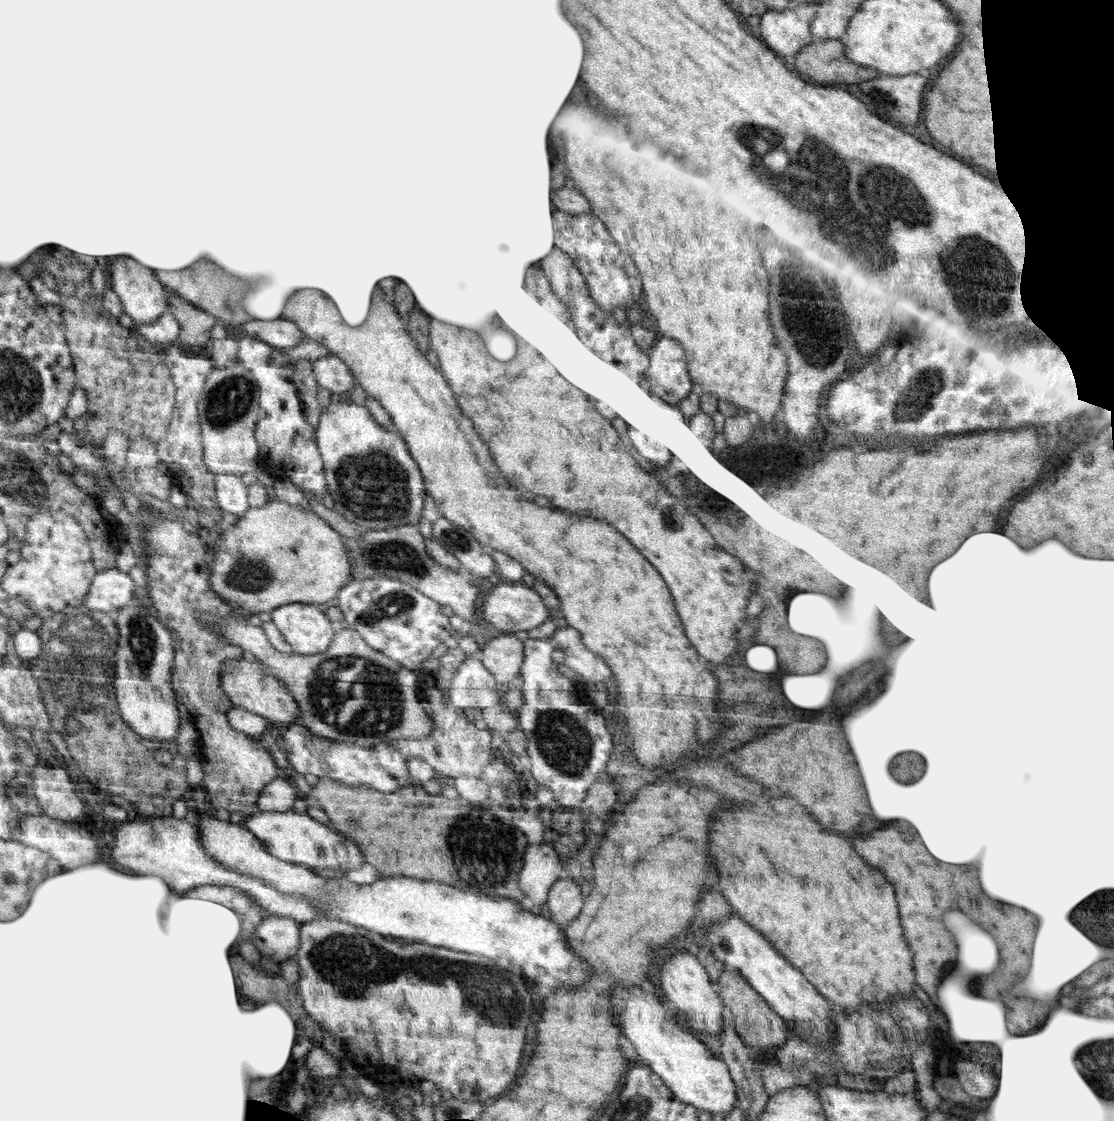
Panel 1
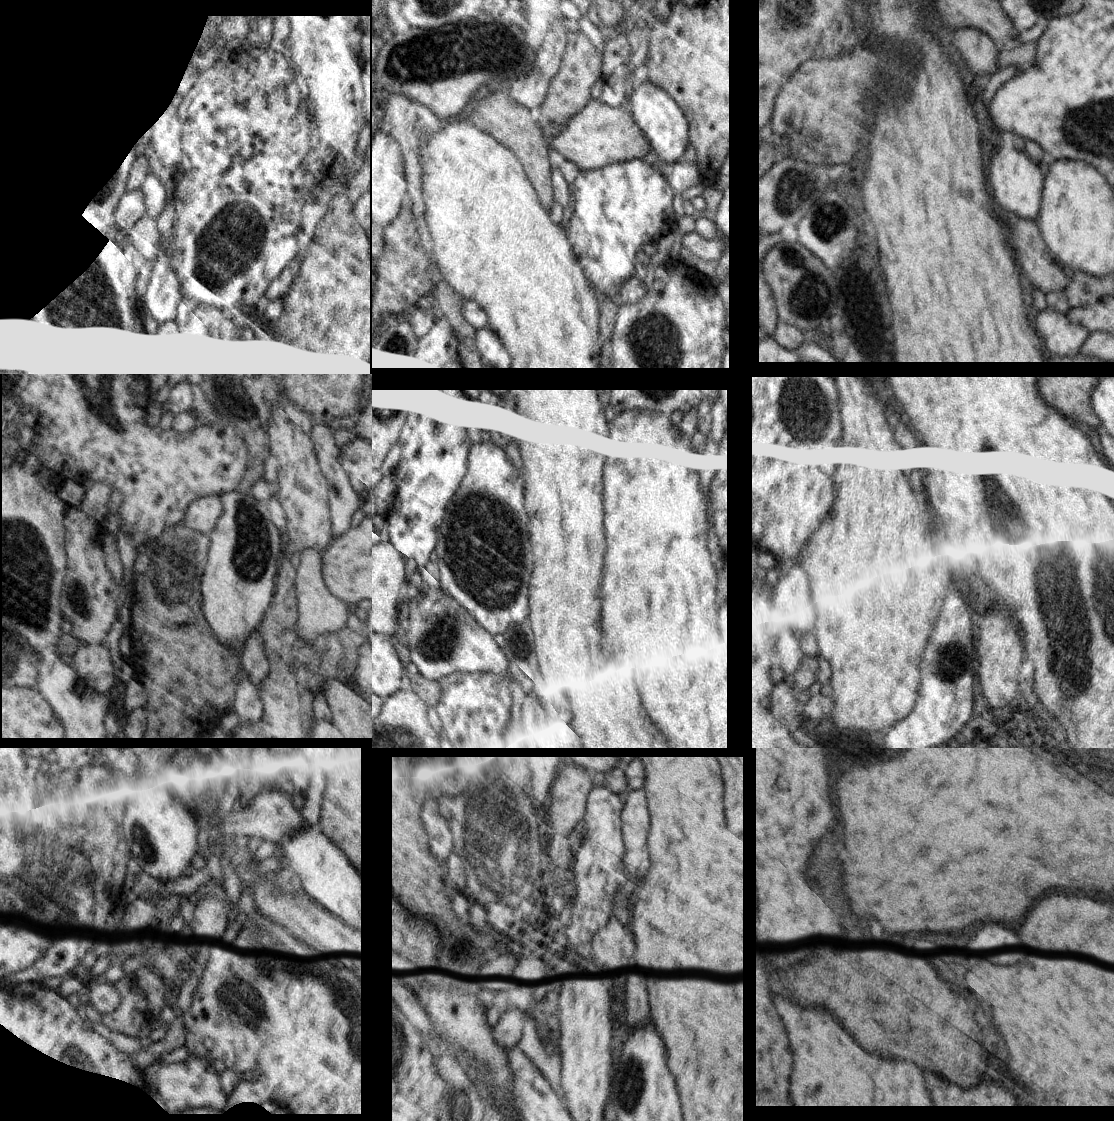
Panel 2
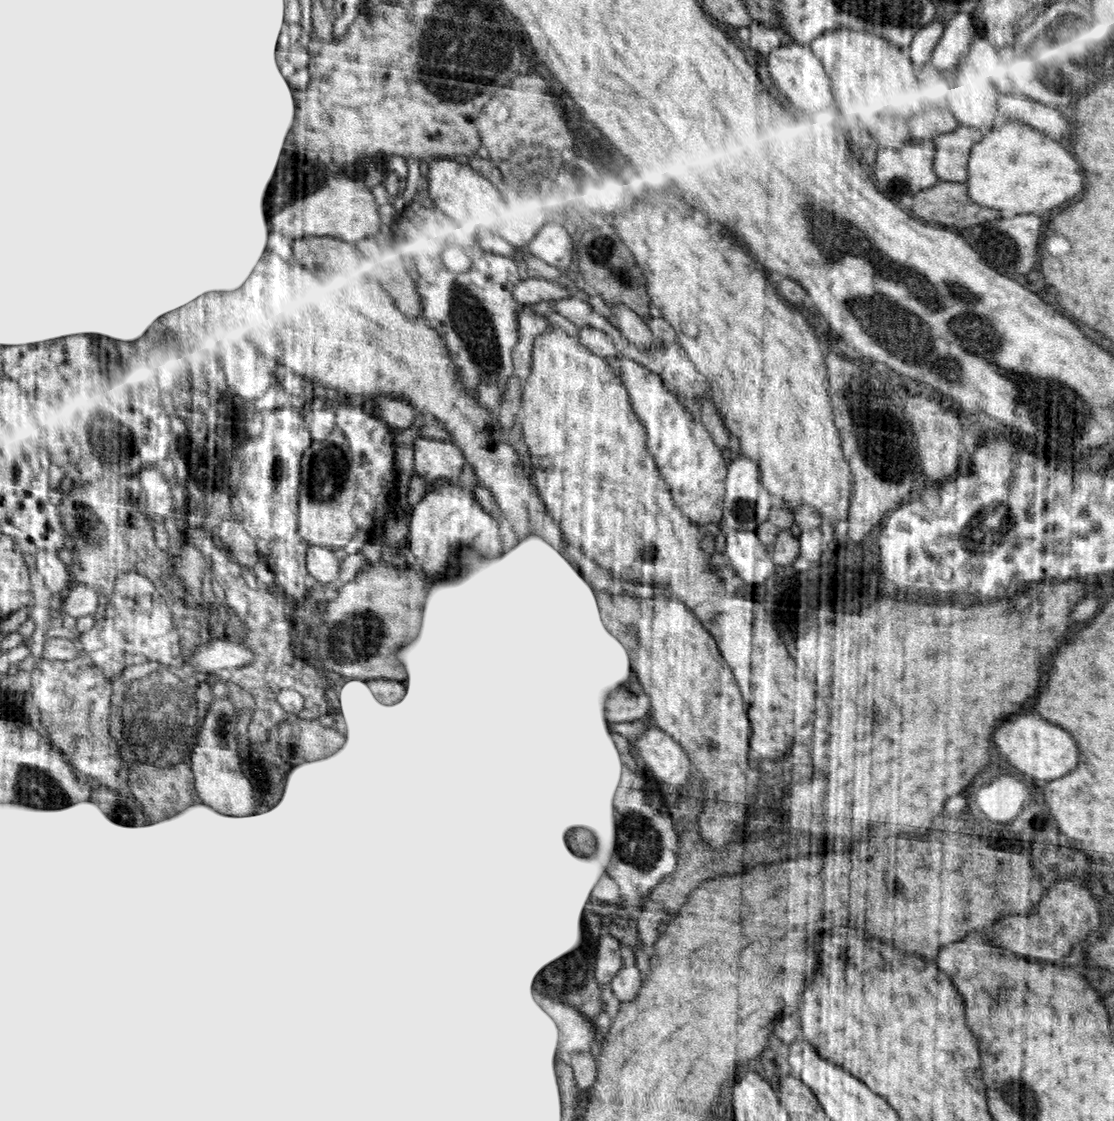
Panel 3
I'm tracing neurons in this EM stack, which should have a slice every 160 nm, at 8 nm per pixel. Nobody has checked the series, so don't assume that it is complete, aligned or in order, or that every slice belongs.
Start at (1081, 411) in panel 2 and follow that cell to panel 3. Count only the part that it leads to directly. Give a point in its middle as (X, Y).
(947, 203)

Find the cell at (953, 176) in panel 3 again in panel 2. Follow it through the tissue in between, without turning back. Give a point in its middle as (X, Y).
(1107, 348)

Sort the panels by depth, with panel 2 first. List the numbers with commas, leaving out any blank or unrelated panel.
2, 1, 3

